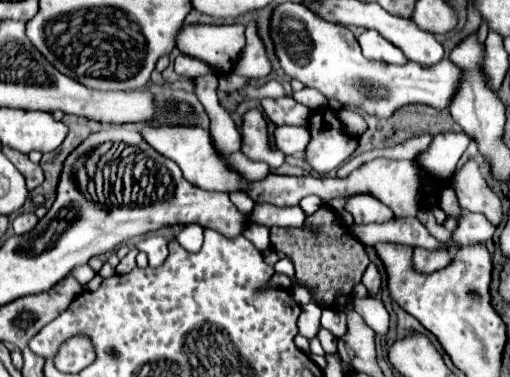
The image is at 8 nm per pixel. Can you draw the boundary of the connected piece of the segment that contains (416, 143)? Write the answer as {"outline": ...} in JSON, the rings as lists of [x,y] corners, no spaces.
{"outline":[[[422,135],[422,137],[408,139],[408,141],[402,143],[402,145],[366,151],[366,163],[372,161],[372,159],[378,159],[378,157],[384,157],[384,159],[414,159],[420,151],[424,151],[424,149],[430,145],[430,141],[432,141],[430,135]]]}

